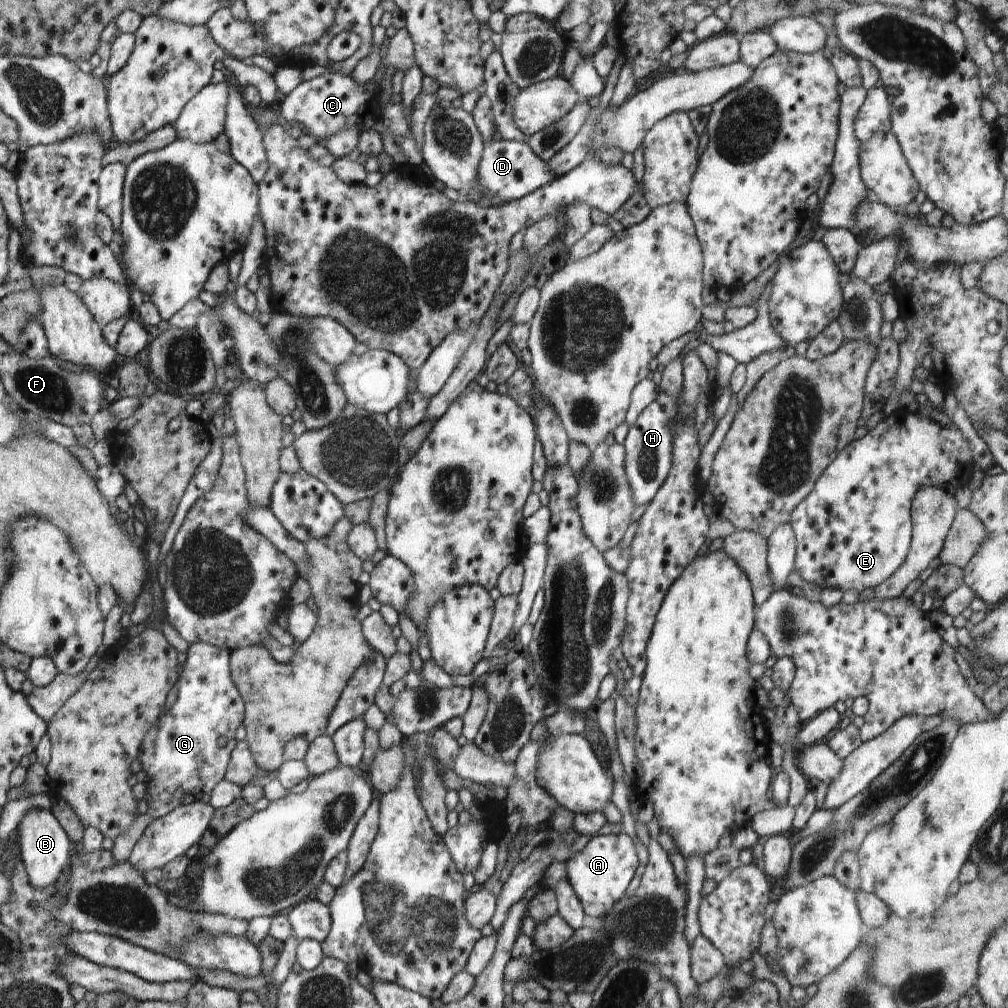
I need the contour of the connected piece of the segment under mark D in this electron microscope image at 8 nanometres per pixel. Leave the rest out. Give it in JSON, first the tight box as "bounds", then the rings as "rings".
{"bounds":[478,137,554,203],"rings":[[[501,137],[492,138],[483,142],[484,151],[478,166],[478,196],[500,198],[503,203],[522,199],[534,190],[550,184],[554,180],[548,164],[542,161],[525,141],[503,140]]]}

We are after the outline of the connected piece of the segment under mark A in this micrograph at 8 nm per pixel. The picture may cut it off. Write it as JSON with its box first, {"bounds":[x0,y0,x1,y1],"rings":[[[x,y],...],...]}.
{"bounds":[566,833,638,921],"rings":[[[627,833],[593,836],[584,850],[573,853],[566,861],[566,879],[580,898],[584,913],[597,921],[604,918],[616,902],[631,893],[630,882],[638,866],[636,846]]]}

